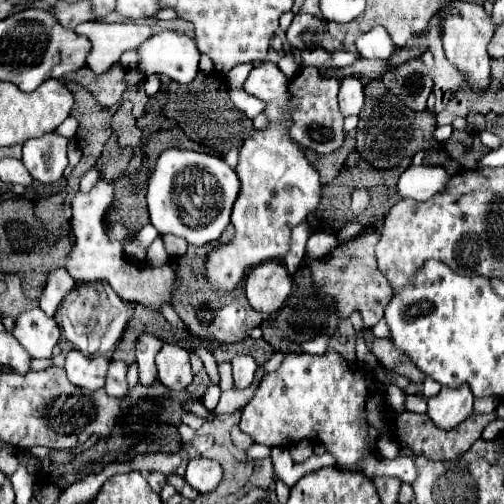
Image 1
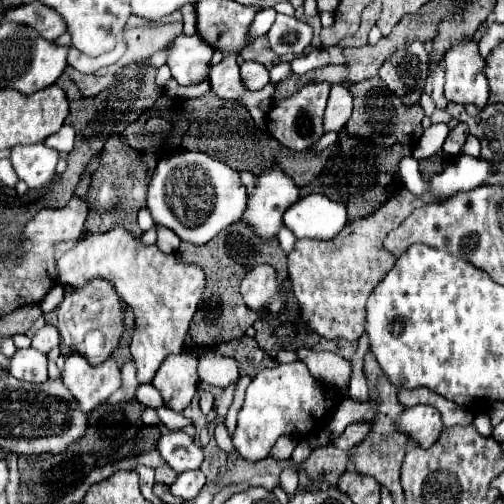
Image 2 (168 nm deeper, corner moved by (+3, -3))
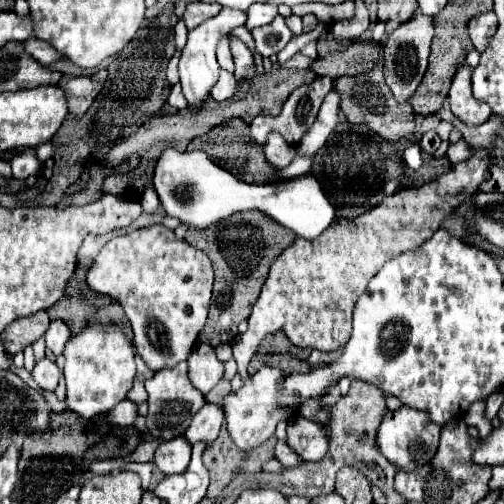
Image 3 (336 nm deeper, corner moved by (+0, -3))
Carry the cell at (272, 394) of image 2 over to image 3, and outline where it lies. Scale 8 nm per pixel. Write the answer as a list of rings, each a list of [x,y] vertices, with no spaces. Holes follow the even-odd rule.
[[[261,366],[249,380],[245,380],[245,384],[239,390],[233,390],[231,394],[227,394],[223,398],[223,412],[225,412],[225,424],[227,430],[233,438],[233,442],[241,448],[241,450],[249,450],[259,446],[261,442],[269,440],[275,434],[275,426],[281,420],[289,420],[293,418],[293,412],[289,408],[277,408],[277,396],[279,396],[279,388],[277,384],[285,378],[285,374],[277,368],[269,368],[269,366]]]

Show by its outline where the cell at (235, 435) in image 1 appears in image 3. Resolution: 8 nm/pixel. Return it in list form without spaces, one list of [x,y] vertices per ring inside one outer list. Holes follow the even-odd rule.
[[[473,148],[473,154],[469,156],[469,160],[455,164],[455,168],[451,172],[439,176],[437,180],[423,184],[419,188],[397,190],[395,194],[385,196],[379,206],[375,206],[373,210],[369,210],[357,218],[351,218],[351,220],[337,218],[337,220],[333,220],[333,226],[329,226],[329,230],[325,230],[325,234],[321,234],[315,240],[297,238],[285,250],[285,254],[281,254],[273,262],[269,276],[263,284],[263,290],[253,306],[251,316],[249,316],[249,328],[233,344],[233,356],[239,366],[239,376],[243,380],[249,378],[247,364],[249,364],[251,356],[257,352],[265,334],[273,334],[277,330],[283,330],[287,334],[287,338],[299,348],[315,348],[321,352],[333,352],[333,350],[345,346],[351,336],[353,306],[355,306],[357,298],[361,296],[361,292],[365,292],[369,280],[381,270],[381,266],[389,258],[395,258],[397,254],[403,254],[409,248],[417,248],[417,246],[421,246],[421,242],[429,240],[431,234],[443,224],[443,218],[447,214],[451,214],[455,208],[459,208],[471,194],[477,192],[479,184],[485,178],[487,166],[489,166],[489,152],[485,148]]]

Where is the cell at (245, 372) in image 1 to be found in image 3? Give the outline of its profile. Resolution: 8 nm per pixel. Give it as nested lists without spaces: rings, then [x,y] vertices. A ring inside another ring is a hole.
[[[205,404],[191,420],[189,428],[185,430],[187,442],[193,446],[195,442],[203,442],[207,448],[213,446],[213,442],[219,436],[219,428],[223,424],[225,416],[221,412],[221,406],[217,404]]]

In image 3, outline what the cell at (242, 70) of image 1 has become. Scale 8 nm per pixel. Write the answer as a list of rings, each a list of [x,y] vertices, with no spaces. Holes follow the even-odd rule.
[[[223,36],[217,44],[217,60],[219,60],[219,66],[223,70],[229,70],[233,72],[235,66],[233,66],[233,58],[231,58],[231,50],[229,50],[229,38],[228,36]]]

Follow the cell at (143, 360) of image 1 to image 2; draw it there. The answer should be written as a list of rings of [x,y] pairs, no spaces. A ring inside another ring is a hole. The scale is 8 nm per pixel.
[[[124,228],[104,234],[88,234],[56,262],[58,282],[84,286],[92,278],[110,280],[118,296],[134,310],[136,328],[130,342],[132,360],[138,368],[138,382],[152,382],[156,370],[168,354],[184,348],[184,336],[204,292],[204,272],[196,264],[184,264],[174,254],[164,254],[158,246],[138,248],[136,238]]]

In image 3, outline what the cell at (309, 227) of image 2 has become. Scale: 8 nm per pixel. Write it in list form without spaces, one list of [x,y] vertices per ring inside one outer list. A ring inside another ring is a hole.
[[[165,148],[155,166],[153,186],[159,194],[159,200],[165,212],[173,218],[179,218],[189,228],[209,228],[211,224],[247,210],[261,210],[273,220],[293,230],[297,236],[313,240],[321,236],[329,224],[335,220],[335,208],[325,198],[321,184],[313,174],[295,176],[283,182],[265,184],[247,184],[235,174],[227,172],[213,164],[205,152],[177,152],[175,148]]]

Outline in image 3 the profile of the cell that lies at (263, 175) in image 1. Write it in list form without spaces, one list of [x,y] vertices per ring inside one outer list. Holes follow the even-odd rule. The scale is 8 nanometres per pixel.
[[[229,38],[229,46],[231,46],[231,54],[233,54],[233,62],[235,62],[235,76],[241,80],[253,78],[257,74],[255,64],[253,64],[253,56],[249,52],[249,48],[239,40],[239,38]]]

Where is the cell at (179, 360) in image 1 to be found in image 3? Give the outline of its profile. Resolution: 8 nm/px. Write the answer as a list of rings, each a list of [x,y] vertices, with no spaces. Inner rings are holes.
[[[179,362],[173,368],[163,368],[159,372],[153,374],[153,378],[149,378],[145,382],[147,388],[147,416],[145,416],[145,426],[147,426],[147,434],[157,438],[157,440],[173,440],[177,436],[183,436],[193,414],[197,414],[197,410],[201,410],[201,406],[205,404],[205,396],[189,382],[187,376],[187,362]]]

